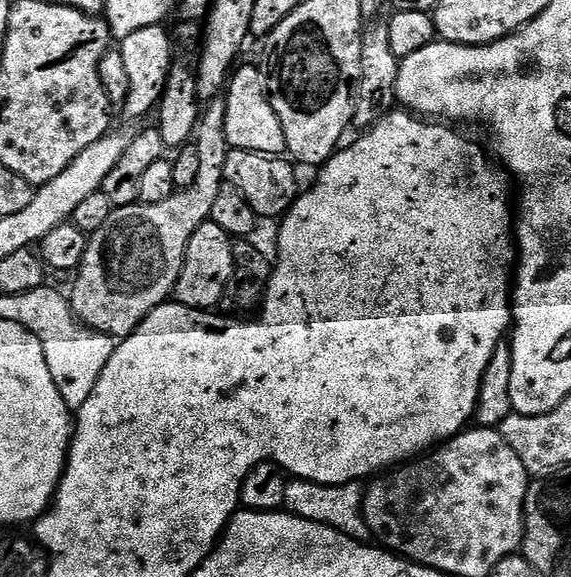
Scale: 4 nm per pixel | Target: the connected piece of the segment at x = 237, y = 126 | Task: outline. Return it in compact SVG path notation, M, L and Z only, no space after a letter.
M238 65L223 90L223 97L227 116L227 140L232 149L264 154L286 153L283 124L279 124L279 116L275 116L275 108L271 108L267 78L260 65Z

